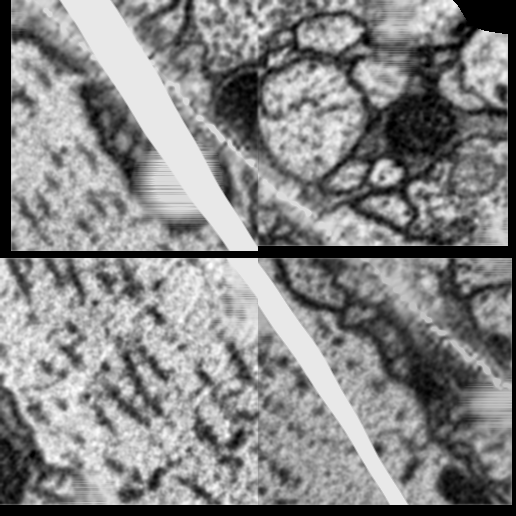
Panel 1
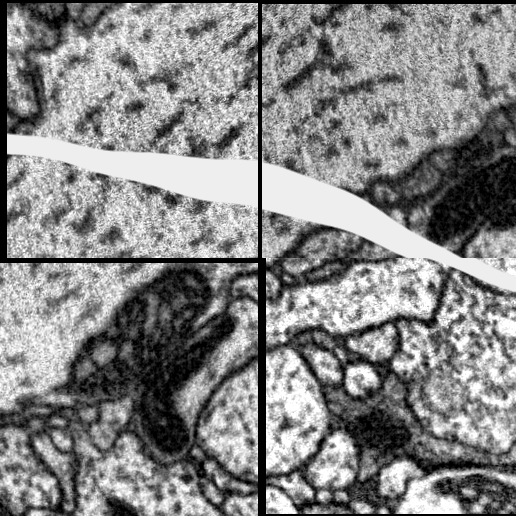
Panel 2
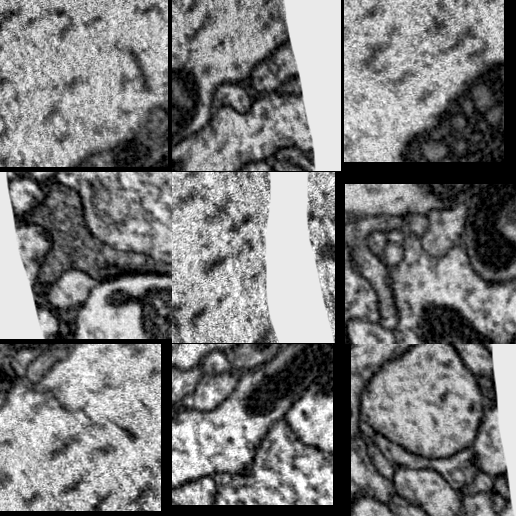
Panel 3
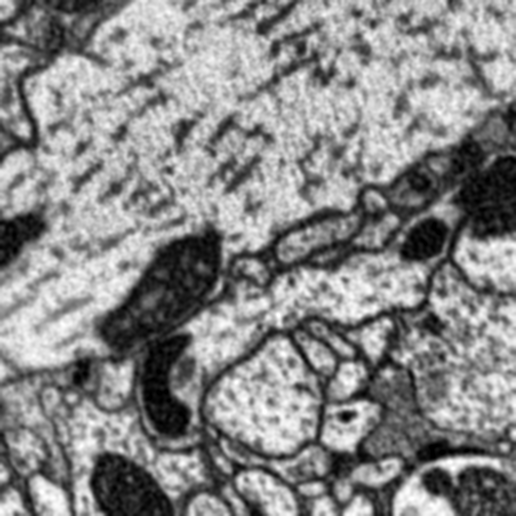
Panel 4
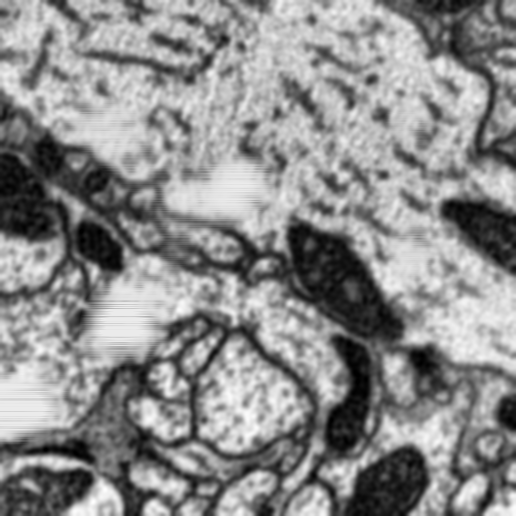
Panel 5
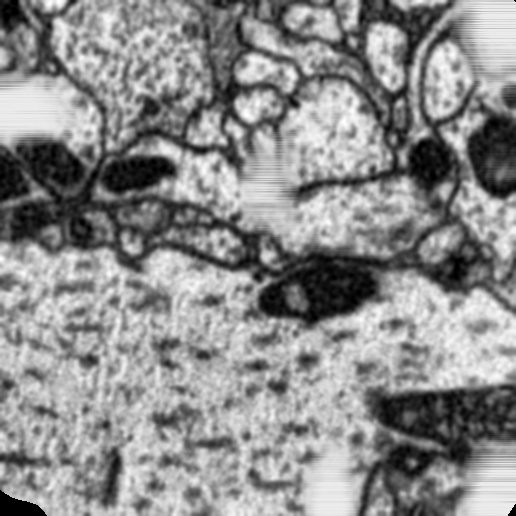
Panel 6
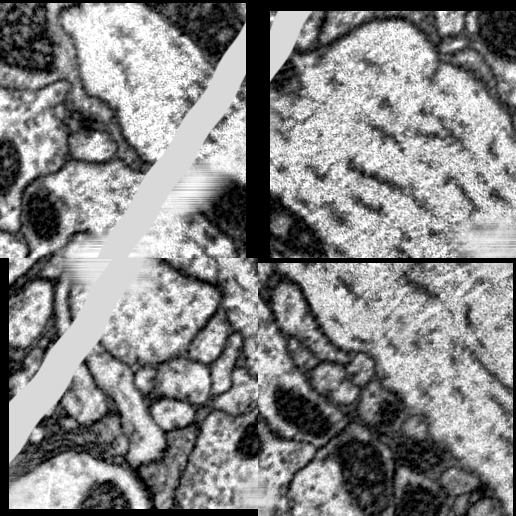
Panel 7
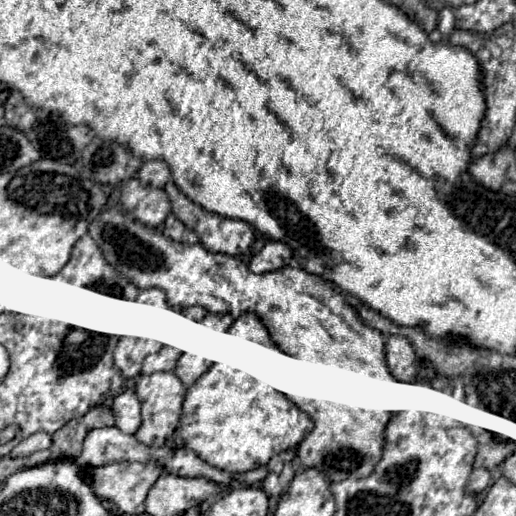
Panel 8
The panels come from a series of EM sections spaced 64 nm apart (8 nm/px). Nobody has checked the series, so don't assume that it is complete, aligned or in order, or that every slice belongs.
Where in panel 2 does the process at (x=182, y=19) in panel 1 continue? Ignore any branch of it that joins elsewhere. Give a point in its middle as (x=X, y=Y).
(x=61, y=465)

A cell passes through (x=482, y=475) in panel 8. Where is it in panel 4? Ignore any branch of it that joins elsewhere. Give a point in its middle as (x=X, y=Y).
(x=51, y=502)

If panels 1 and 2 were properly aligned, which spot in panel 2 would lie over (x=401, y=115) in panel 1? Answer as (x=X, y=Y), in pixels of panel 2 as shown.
(x=357, y=438)

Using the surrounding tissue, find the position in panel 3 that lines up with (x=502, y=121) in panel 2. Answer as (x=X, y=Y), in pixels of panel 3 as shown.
(x=161, y=121)

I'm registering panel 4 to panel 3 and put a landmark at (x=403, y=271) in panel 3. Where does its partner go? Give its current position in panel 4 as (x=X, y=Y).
(x=79, y=430)

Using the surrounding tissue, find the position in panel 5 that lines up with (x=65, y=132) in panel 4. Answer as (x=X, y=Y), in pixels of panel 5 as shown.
(x=450, y=132)

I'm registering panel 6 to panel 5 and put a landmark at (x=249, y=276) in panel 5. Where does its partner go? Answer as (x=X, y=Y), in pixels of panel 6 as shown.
(x=262, y=239)

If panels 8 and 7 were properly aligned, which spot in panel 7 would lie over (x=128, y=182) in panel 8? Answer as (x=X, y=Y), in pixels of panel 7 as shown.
(x=359, y=394)

